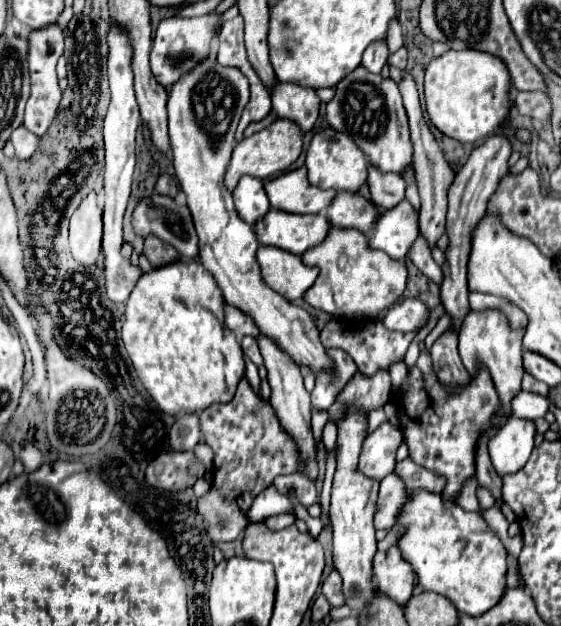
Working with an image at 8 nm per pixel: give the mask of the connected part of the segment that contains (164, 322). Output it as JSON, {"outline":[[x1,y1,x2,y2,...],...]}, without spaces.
{"outline":[[198,261,172,263,172,267,154,267,138,279,130,299,126,301,126,321,122,327,122,341,134,363,134,369,158,403,168,415,200,413,214,403,228,403,236,393,238,381,244,377,244,353,236,335,224,327,224,299,212,275]]}

